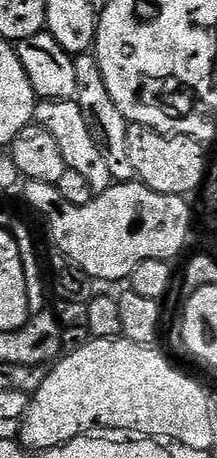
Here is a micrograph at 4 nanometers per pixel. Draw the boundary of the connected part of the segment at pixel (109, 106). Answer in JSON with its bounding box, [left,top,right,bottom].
[73,52,136,182]

